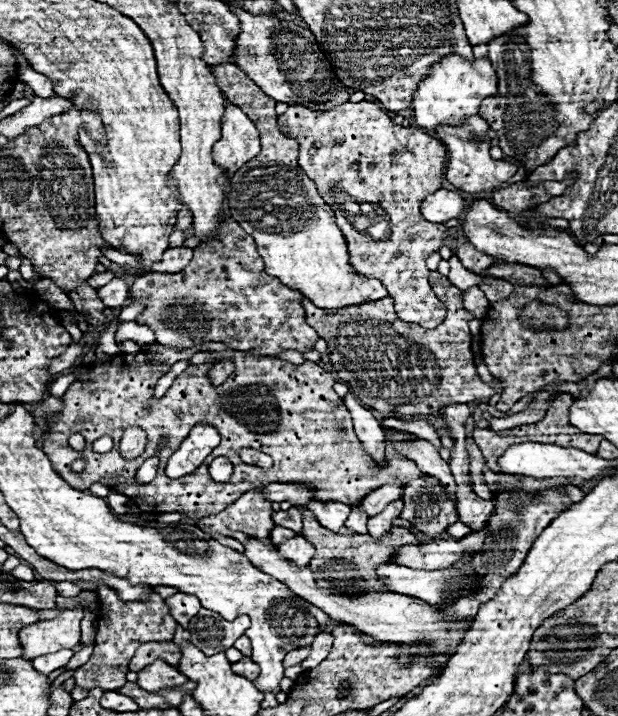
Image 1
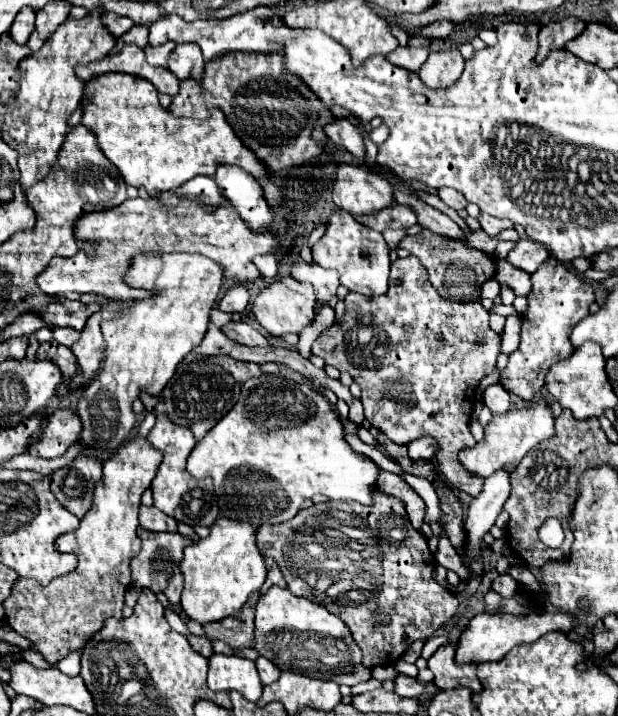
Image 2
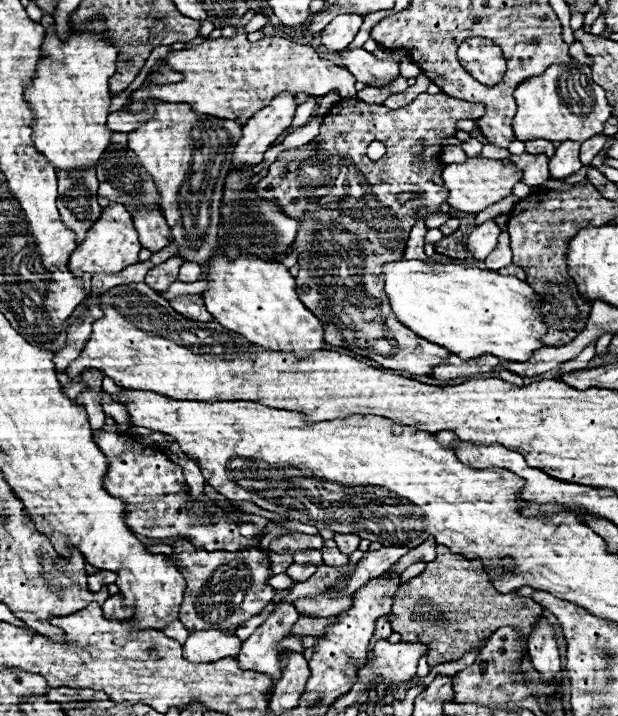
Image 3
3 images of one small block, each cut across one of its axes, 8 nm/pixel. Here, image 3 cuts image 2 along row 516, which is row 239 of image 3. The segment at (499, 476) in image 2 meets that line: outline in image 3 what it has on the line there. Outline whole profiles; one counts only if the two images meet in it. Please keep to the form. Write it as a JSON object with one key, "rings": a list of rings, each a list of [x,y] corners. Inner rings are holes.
{"rings":[[[486,220],[484,224],[472,228],[466,240],[466,248],[474,258],[484,260],[494,250],[498,236],[500,236],[500,228],[494,224],[494,220]]]}

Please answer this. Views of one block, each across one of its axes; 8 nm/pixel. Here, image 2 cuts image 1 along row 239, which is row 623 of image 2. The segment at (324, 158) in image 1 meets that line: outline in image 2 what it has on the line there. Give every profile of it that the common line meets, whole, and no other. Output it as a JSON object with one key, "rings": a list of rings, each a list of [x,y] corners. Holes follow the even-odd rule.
{"rings":[[[376,490],[372,492],[372,506],[364,506],[362,512],[354,514],[356,520],[340,522],[326,520],[326,512],[300,510],[284,524],[260,526],[256,530],[256,544],[262,556],[270,556],[278,562],[292,594],[308,598],[344,620],[362,650],[364,666],[394,666],[414,640],[426,640],[450,622],[458,612],[460,602],[452,592],[434,580],[434,554],[422,534],[412,528],[406,506],[400,498]],[[362,574],[374,574],[376,582],[360,582]]]}

